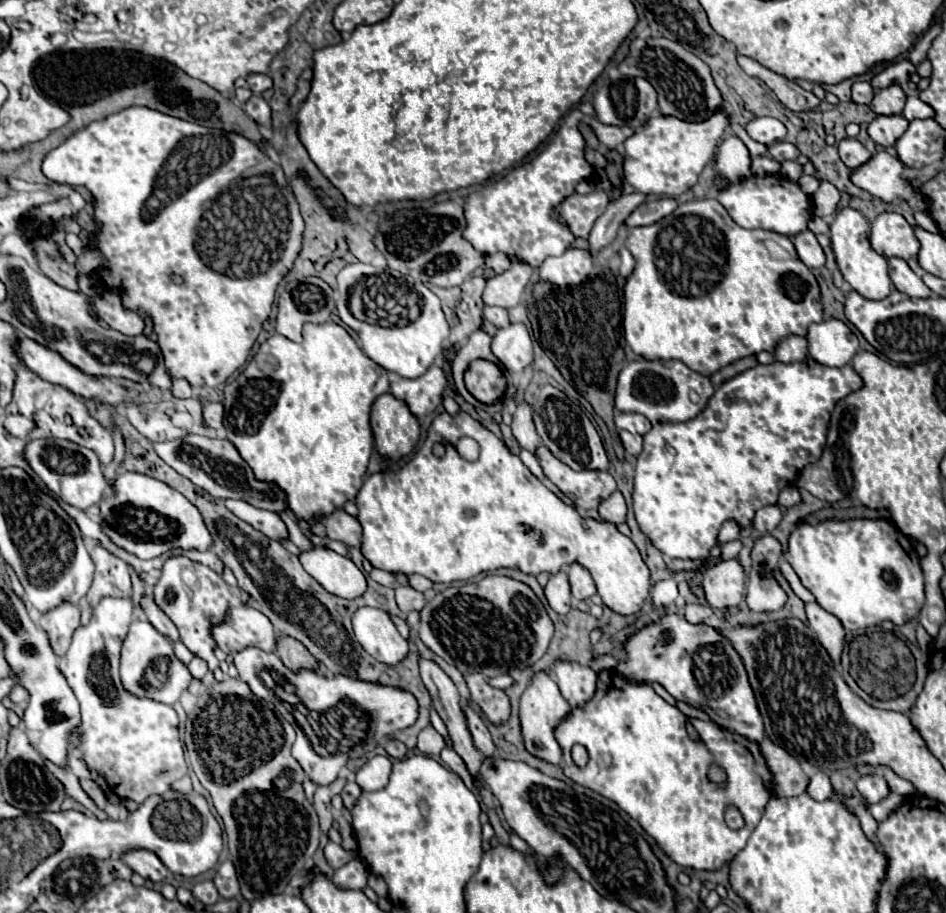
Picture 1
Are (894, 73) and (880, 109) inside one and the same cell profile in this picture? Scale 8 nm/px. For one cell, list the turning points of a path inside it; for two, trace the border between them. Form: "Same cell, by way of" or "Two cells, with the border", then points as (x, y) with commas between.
Two cells, with the border (874, 90), (884, 89), (884, 86), (900, 85), (900, 87), (903, 88), (903, 91), (904, 93), (906, 93), (907, 96)

